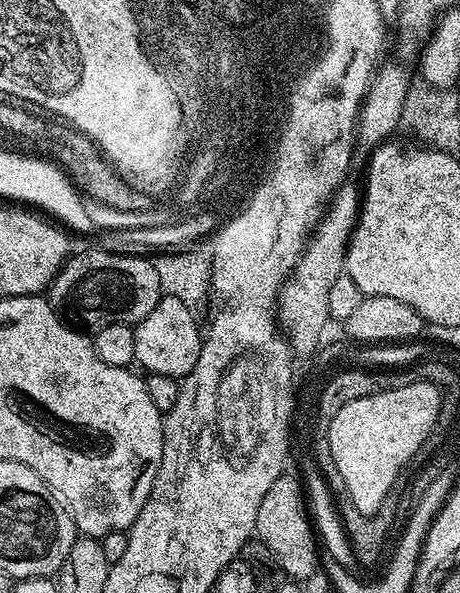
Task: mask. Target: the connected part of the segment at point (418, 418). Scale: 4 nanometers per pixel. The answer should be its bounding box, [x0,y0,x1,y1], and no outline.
[325,381,440,513]

